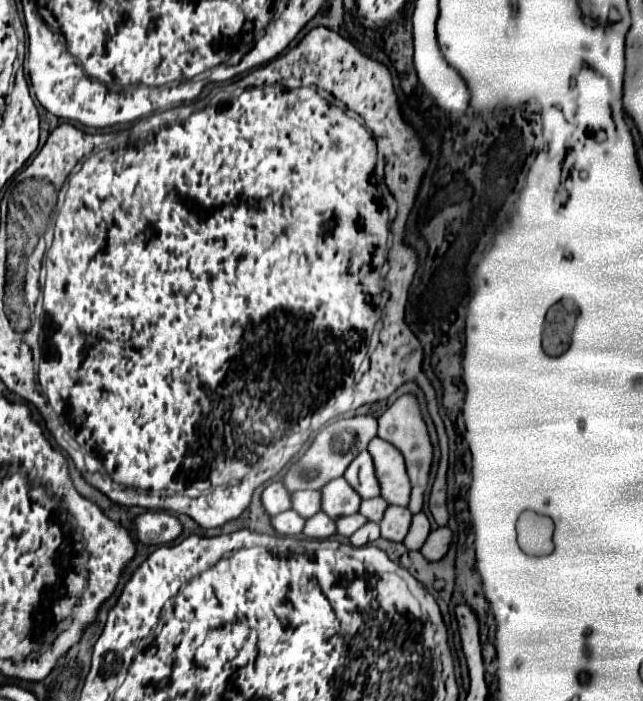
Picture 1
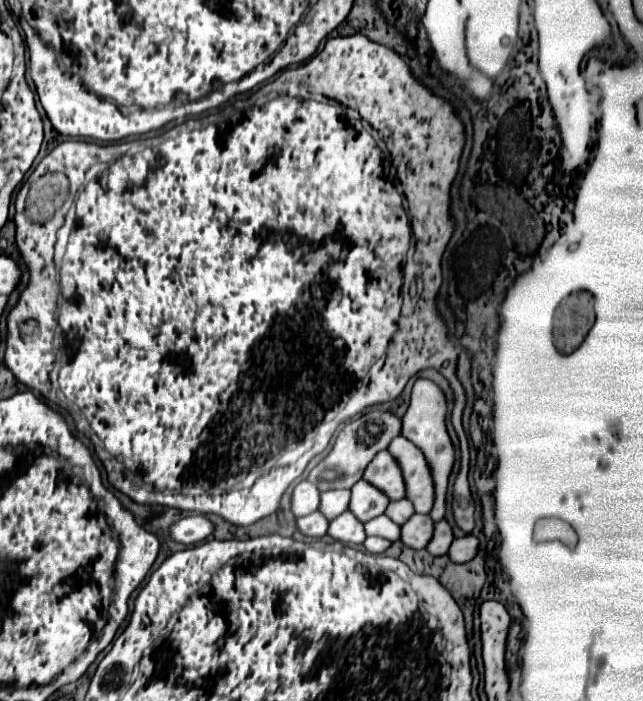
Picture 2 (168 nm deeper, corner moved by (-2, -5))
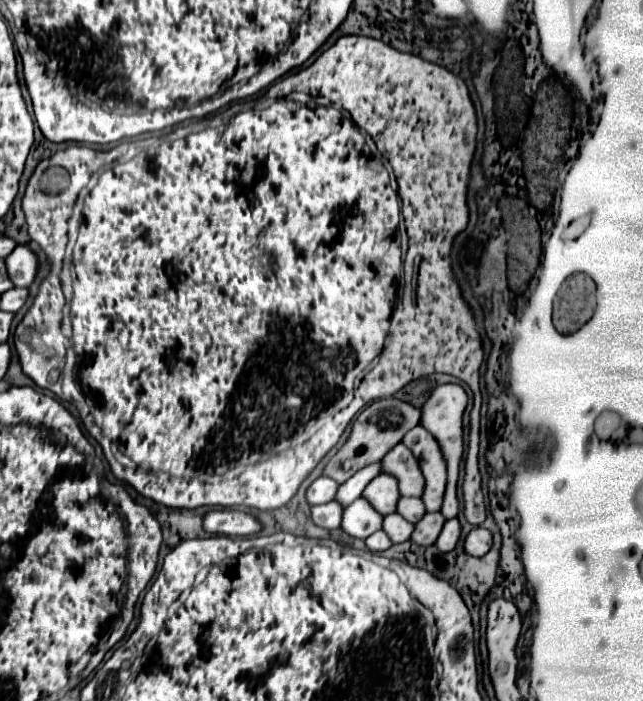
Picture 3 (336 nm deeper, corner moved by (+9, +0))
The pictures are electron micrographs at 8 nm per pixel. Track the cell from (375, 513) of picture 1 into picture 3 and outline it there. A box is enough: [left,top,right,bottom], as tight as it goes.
[397,497,425,523]

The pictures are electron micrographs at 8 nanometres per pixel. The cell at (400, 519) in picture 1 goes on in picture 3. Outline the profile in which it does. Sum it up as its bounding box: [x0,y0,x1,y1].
[413,513,445,545]

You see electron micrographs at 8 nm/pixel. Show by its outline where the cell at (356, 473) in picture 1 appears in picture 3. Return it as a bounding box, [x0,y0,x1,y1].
[383,445,425,497]

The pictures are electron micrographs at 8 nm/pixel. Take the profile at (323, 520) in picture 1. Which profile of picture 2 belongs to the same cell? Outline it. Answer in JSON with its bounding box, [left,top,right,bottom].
[326,512,366,544]

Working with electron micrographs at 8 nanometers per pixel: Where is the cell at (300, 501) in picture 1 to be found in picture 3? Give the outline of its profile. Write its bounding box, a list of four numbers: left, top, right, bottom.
[335,463,381,505]

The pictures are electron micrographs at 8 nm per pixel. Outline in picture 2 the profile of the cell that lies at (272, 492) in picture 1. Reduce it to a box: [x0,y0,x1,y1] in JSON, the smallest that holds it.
[292,480,320,518]

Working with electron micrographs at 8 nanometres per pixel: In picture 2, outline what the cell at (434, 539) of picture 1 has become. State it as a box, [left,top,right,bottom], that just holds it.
[446,534,478,562]

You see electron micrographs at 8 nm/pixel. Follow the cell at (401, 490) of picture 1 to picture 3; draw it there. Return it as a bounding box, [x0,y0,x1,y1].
[403,425,447,511]

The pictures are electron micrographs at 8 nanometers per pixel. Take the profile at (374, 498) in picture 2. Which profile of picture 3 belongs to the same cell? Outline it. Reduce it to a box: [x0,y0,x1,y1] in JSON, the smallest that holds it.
[363,473,401,515]

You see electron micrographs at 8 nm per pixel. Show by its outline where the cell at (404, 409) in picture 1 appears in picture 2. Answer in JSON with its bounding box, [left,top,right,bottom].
[402,378,454,522]

